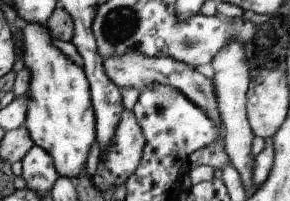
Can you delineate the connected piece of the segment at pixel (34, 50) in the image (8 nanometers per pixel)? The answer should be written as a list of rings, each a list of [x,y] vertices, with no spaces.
[[[19,21],[22,29],[22,58],[30,70],[26,120],[33,143],[48,152],[59,176],[75,180],[84,172],[88,154],[96,142],[95,114],[84,69],[54,46],[47,26]]]

